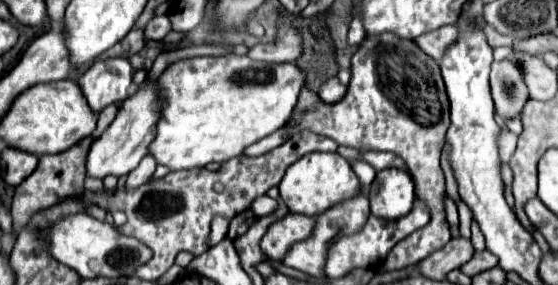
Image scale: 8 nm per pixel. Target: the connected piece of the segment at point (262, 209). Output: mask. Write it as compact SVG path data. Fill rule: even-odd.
M269 196L257 198L257 200L253 202L253 206L251 206L251 210L253 210L257 216L267 216L267 214L275 212L277 208L279 208L277 200L273 200L273 198L269 198Z

